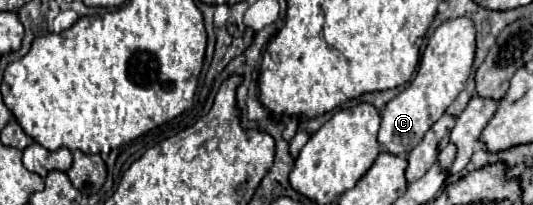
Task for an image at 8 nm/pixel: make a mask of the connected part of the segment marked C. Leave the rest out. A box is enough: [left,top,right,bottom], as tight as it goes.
[378,17,476,157]

